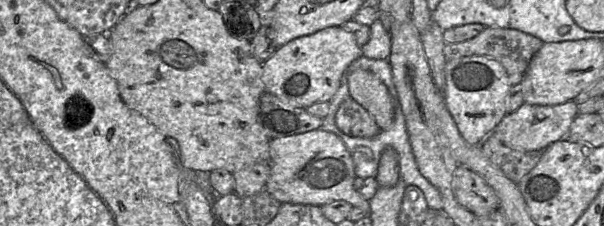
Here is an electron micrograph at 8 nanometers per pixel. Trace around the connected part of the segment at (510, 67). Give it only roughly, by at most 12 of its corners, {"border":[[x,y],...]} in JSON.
{"border":[[485,27],[470,40],[445,44],[446,61],[486,56],[522,82],[544,42],[520,30]]}

